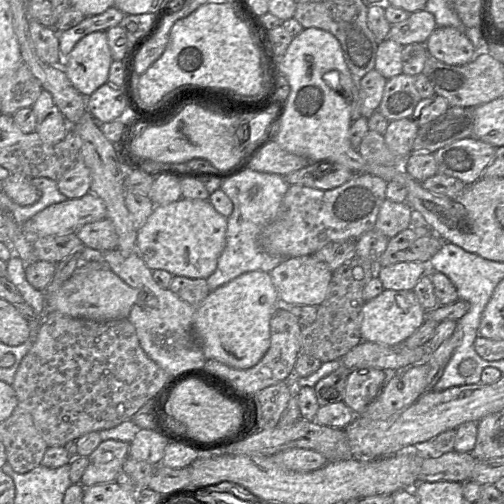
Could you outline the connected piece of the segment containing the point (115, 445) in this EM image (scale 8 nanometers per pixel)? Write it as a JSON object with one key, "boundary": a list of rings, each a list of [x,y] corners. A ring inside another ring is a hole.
{"boundary":[[[118,440],[102,441],[88,456],[89,464],[85,469],[80,483],[84,487],[100,483],[114,482],[124,461],[129,456],[130,445]]]}

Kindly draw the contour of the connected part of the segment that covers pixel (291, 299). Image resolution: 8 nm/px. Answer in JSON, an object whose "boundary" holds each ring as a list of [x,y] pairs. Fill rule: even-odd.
{"boundary":[[[313,255],[286,258],[270,276],[281,305],[319,306],[326,298],[333,272]]]}

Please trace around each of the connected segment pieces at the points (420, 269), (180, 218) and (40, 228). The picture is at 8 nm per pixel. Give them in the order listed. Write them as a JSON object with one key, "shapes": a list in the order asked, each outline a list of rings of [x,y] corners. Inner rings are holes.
{"shapes":[[[[398,262],[385,267],[376,266],[375,274],[384,289],[413,290],[420,278],[428,271],[428,263]]],[[[181,198],[166,205],[156,205],[146,223],[137,230],[137,252],[151,270],[166,270],[173,276],[207,279],[216,269],[218,258],[226,245],[227,218],[218,213],[208,200]]],[[[89,192],[81,198],[67,199],[46,207],[27,220],[22,227],[30,237],[65,235],[75,233],[85,224],[105,218],[104,201]]]]}

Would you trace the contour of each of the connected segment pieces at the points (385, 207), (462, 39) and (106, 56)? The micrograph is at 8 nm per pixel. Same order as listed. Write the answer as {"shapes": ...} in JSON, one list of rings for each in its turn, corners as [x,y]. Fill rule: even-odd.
{"shapes":[[[[385,199],[379,208],[374,229],[390,239],[411,226],[411,212],[408,203]]],[[[436,27],[425,42],[429,55],[448,65],[464,65],[477,55],[465,34],[454,27]]],[[[95,31],[80,39],[68,56],[62,59],[62,66],[73,86],[84,97],[89,97],[100,86],[108,83],[113,58],[108,45],[107,31]]]]}

